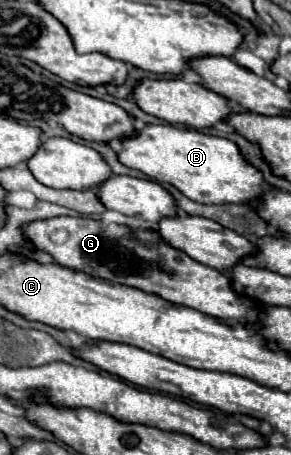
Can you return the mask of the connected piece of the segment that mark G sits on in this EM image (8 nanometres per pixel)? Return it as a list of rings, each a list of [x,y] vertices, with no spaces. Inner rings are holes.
[[[56,217],[28,223],[24,231],[28,231],[28,239],[36,243],[38,251],[50,253],[52,259],[64,267],[96,275],[112,283],[136,287],[152,295],[160,295],[170,303],[180,303],[184,307],[204,311],[206,315],[212,315],[216,319],[238,319],[242,323],[256,321],[256,305],[248,299],[240,299],[230,289],[230,281],[224,273],[190,259],[186,253],[170,245],[166,245],[164,257],[164,253],[160,253],[158,249],[158,241],[162,239],[150,229],[130,229],[128,225],[118,225],[110,229],[102,221],[90,217]],[[58,231],[66,231],[64,241],[56,239]]]

